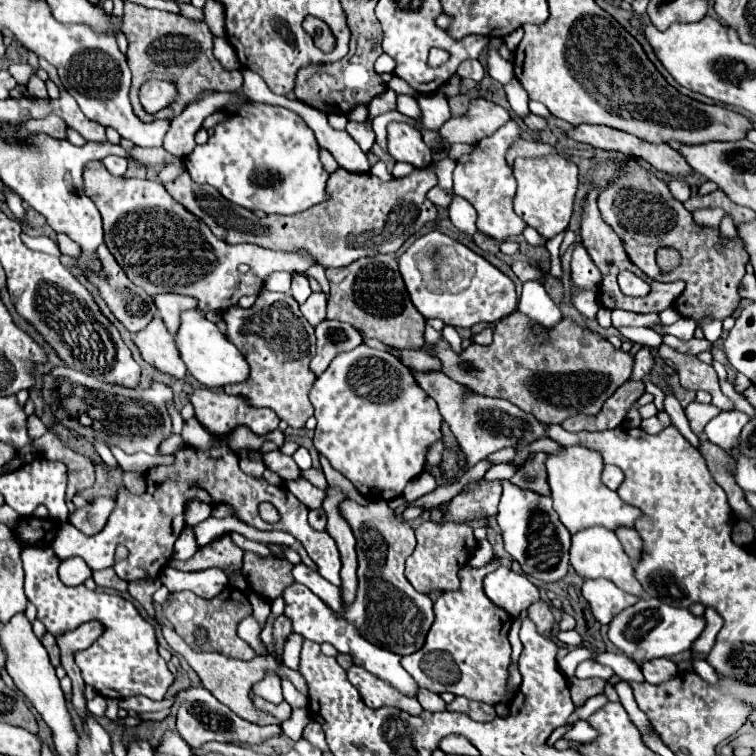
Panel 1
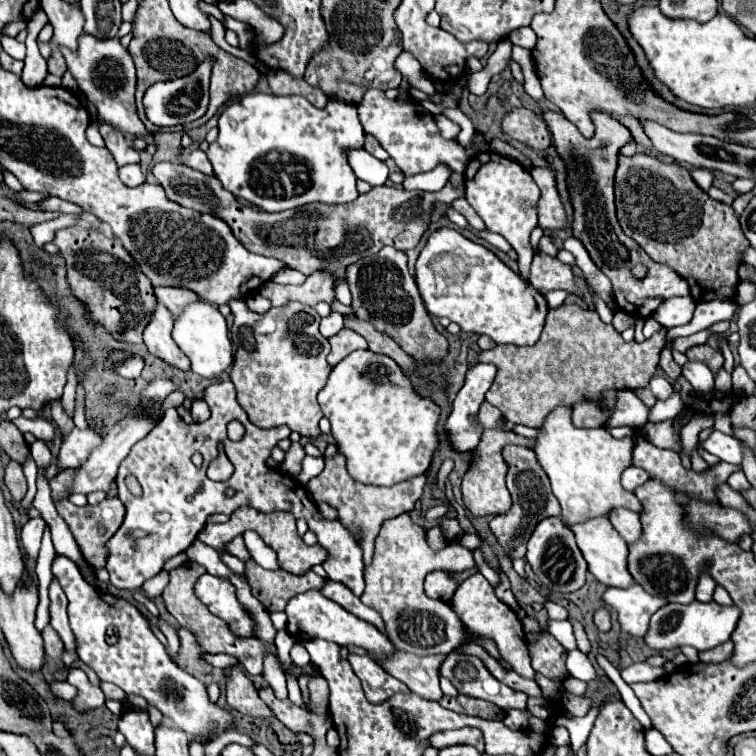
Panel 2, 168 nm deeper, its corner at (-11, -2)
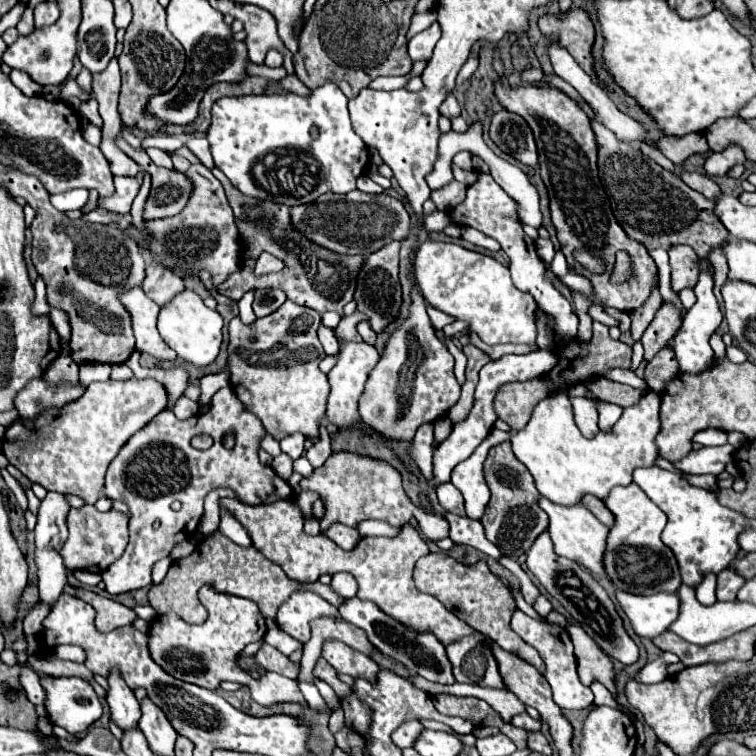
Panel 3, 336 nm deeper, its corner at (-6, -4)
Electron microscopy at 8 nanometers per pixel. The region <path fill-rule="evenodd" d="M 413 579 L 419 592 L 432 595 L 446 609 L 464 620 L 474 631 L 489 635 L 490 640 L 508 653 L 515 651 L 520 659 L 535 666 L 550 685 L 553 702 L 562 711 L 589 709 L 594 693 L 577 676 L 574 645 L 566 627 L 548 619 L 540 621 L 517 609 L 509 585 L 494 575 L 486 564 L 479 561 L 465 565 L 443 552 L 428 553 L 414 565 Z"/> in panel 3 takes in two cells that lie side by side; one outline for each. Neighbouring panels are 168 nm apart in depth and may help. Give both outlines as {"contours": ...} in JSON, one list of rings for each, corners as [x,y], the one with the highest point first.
{"contours":[[[[444,551],[428,553],[427,556],[416,561],[413,571],[413,579],[419,592],[434,596],[446,606],[446,609],[458,616],[460,620],[464,620],[474,631],[489,635],[490,640],[501,646],[502,650],[508,653],[515,651],[520,659],[524,659],[527,664],[535,666],[538,672],[543,673],[544,665],[538,651],[519,639],[511,628],[511,619],[517,605],[509,585],[491,572],[486,561],[465,565],[446,556]]],[[[516,609],[511,619],[511,628],[519,639],[536,649],[542,657],[543,675],[550,685],[553,702],[562,711],[589,709],[594,701],[594,693],[589,686],[584,686],[584,683],[578,679],[574,645],[572,645],[566,627],[559,626],[550,619],[540,621]]]]}

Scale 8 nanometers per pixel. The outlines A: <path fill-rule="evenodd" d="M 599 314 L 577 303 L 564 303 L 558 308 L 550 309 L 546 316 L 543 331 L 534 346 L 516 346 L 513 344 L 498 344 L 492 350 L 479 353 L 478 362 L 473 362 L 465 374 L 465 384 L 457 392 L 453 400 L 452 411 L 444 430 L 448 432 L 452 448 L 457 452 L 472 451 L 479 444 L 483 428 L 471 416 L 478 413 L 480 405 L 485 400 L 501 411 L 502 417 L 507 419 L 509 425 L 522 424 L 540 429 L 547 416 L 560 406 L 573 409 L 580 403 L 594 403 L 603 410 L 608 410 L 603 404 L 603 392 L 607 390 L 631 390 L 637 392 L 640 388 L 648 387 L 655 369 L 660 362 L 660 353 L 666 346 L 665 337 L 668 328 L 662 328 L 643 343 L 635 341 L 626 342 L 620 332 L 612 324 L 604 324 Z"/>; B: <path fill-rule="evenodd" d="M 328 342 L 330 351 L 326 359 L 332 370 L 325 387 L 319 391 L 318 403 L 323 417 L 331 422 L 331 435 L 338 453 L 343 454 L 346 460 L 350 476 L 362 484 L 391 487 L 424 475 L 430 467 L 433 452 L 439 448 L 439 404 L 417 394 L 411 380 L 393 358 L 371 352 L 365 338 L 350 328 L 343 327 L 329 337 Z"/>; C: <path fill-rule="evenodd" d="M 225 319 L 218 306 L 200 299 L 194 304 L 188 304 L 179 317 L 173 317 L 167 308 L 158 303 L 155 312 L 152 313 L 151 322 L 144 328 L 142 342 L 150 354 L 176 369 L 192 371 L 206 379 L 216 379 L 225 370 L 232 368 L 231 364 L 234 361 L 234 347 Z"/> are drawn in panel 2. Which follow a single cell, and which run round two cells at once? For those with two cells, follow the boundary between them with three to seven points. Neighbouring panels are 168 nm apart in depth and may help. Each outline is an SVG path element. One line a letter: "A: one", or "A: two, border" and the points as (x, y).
A: two, border (478, 361), (492, 363), (497, 368), (492, 382), (485, 392), (485, 399)
B: two, border (367, 349), (352, 350), (332, 367)
C: two, border (176, 317), (171, 329), (172, 338), (189, 360), (191, 370)

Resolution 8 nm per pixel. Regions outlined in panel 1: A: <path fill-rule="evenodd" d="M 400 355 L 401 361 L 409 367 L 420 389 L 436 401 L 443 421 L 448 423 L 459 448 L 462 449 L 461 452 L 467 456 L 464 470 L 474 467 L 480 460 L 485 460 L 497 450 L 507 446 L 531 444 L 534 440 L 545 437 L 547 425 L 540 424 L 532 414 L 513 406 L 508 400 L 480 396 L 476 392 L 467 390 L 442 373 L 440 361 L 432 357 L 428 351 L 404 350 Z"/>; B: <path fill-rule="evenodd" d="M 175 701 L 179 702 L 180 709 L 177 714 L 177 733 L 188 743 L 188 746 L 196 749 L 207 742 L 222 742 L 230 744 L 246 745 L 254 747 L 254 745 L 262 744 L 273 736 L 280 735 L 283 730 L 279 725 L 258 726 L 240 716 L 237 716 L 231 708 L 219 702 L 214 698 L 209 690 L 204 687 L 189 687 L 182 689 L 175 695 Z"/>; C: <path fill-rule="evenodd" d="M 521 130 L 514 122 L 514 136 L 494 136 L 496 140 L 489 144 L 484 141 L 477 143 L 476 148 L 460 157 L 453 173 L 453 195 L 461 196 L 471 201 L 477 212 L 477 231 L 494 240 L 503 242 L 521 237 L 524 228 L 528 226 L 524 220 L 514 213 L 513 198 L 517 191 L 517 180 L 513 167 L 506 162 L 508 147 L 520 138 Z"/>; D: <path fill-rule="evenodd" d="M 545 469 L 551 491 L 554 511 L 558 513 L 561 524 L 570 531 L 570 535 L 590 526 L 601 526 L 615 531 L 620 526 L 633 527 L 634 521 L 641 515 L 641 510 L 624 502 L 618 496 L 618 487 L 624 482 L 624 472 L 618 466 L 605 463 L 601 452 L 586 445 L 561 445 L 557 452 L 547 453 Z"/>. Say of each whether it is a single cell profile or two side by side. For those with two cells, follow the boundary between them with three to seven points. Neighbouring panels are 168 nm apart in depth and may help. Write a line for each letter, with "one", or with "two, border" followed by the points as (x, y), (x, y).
A: two, border (409, 367), (413, 366), (418, 370), (435, 369), (440, 371)
B: one
C: one
D: two, border (605, 463), (600, 479), (612, 490), (616, 491)

